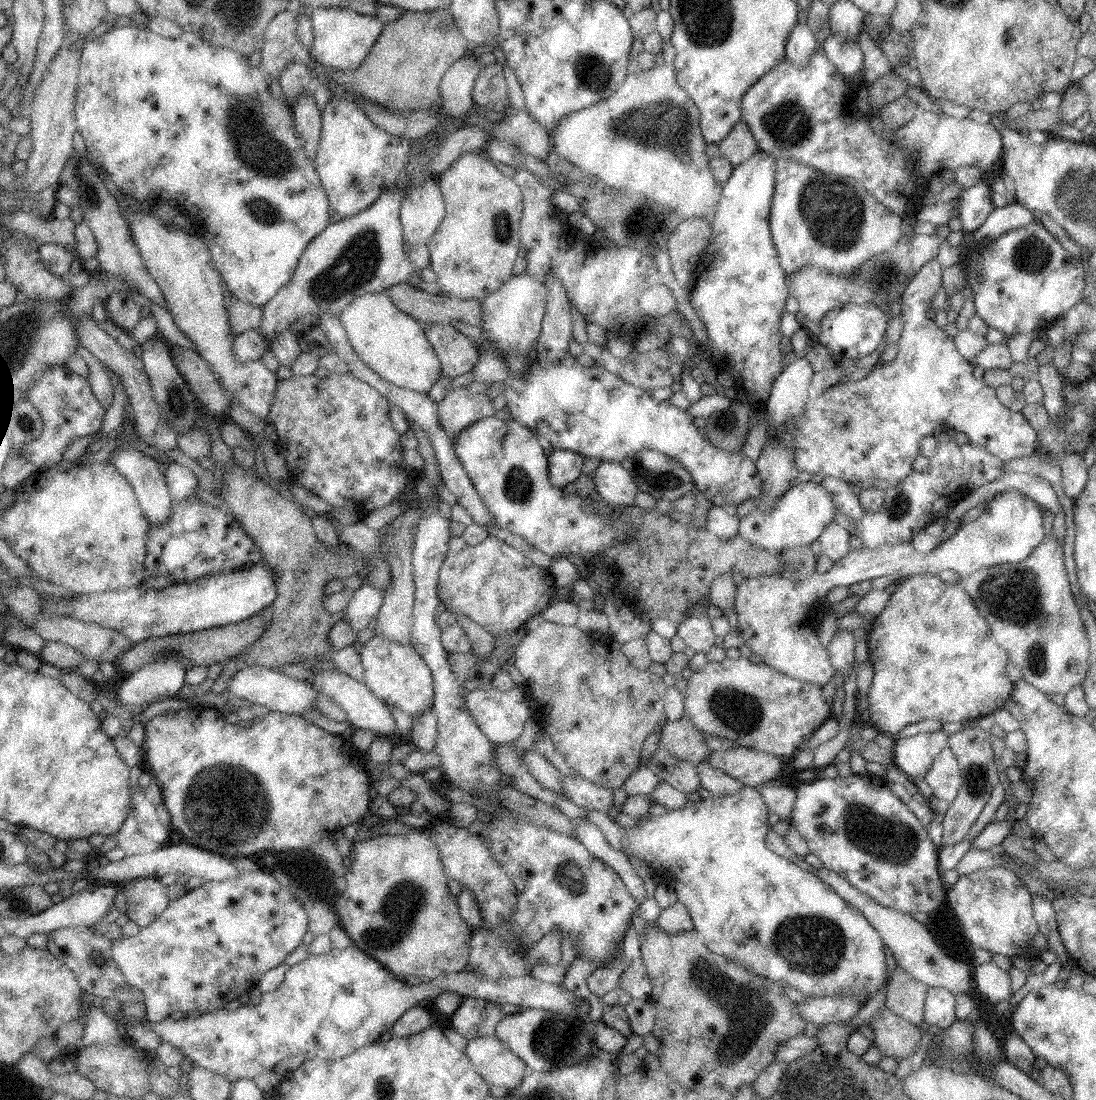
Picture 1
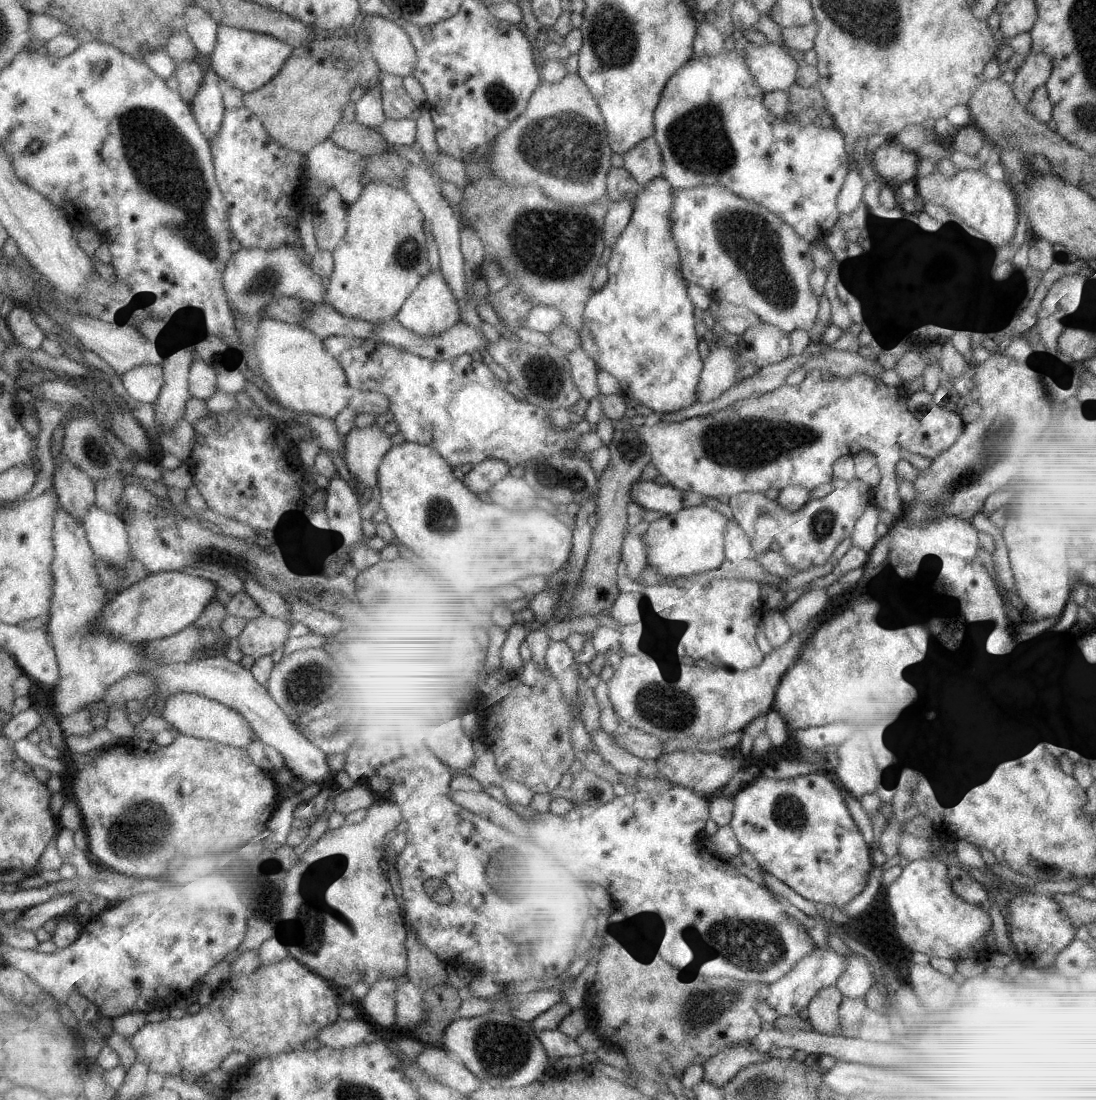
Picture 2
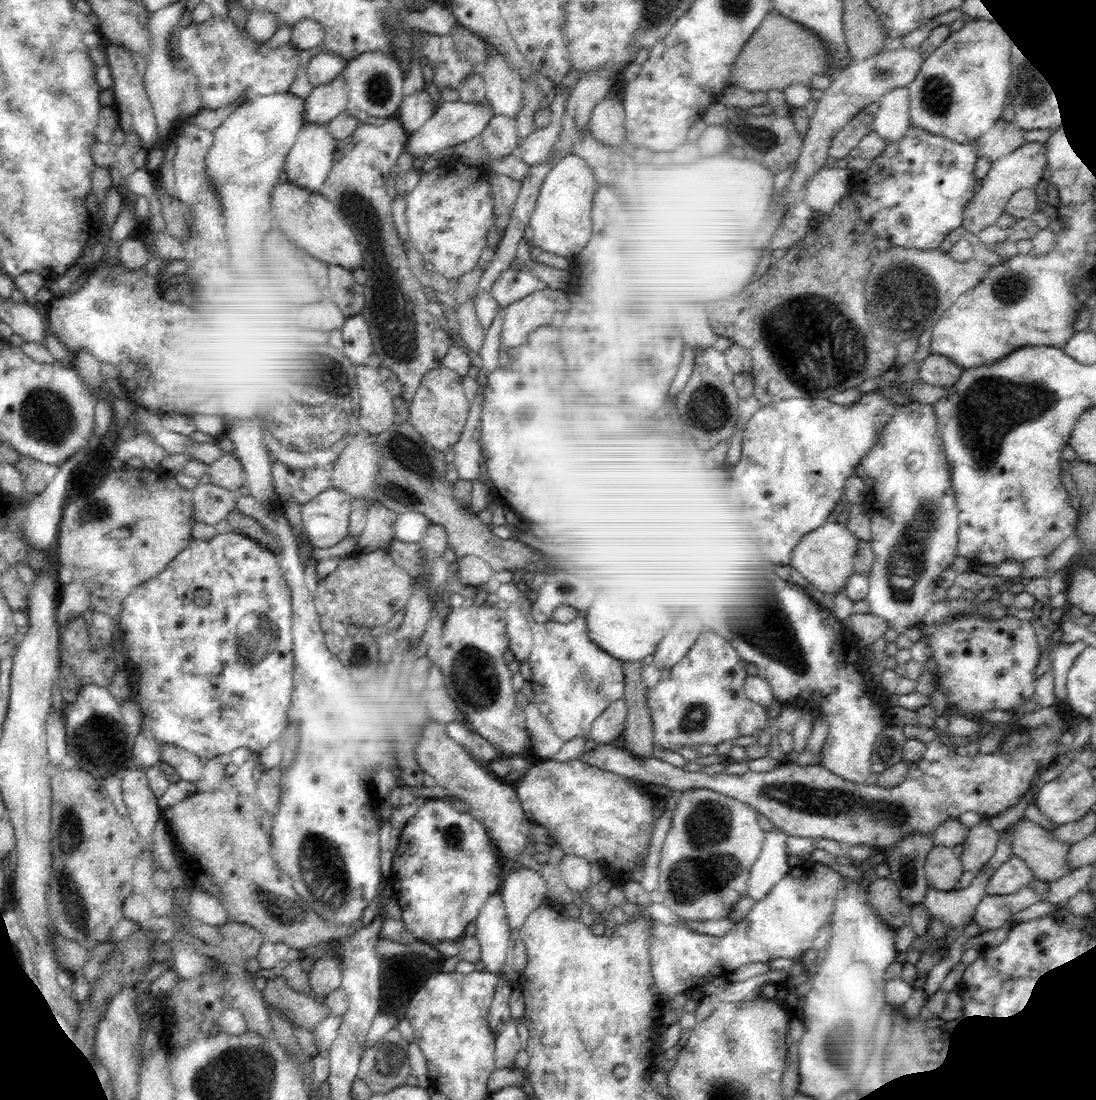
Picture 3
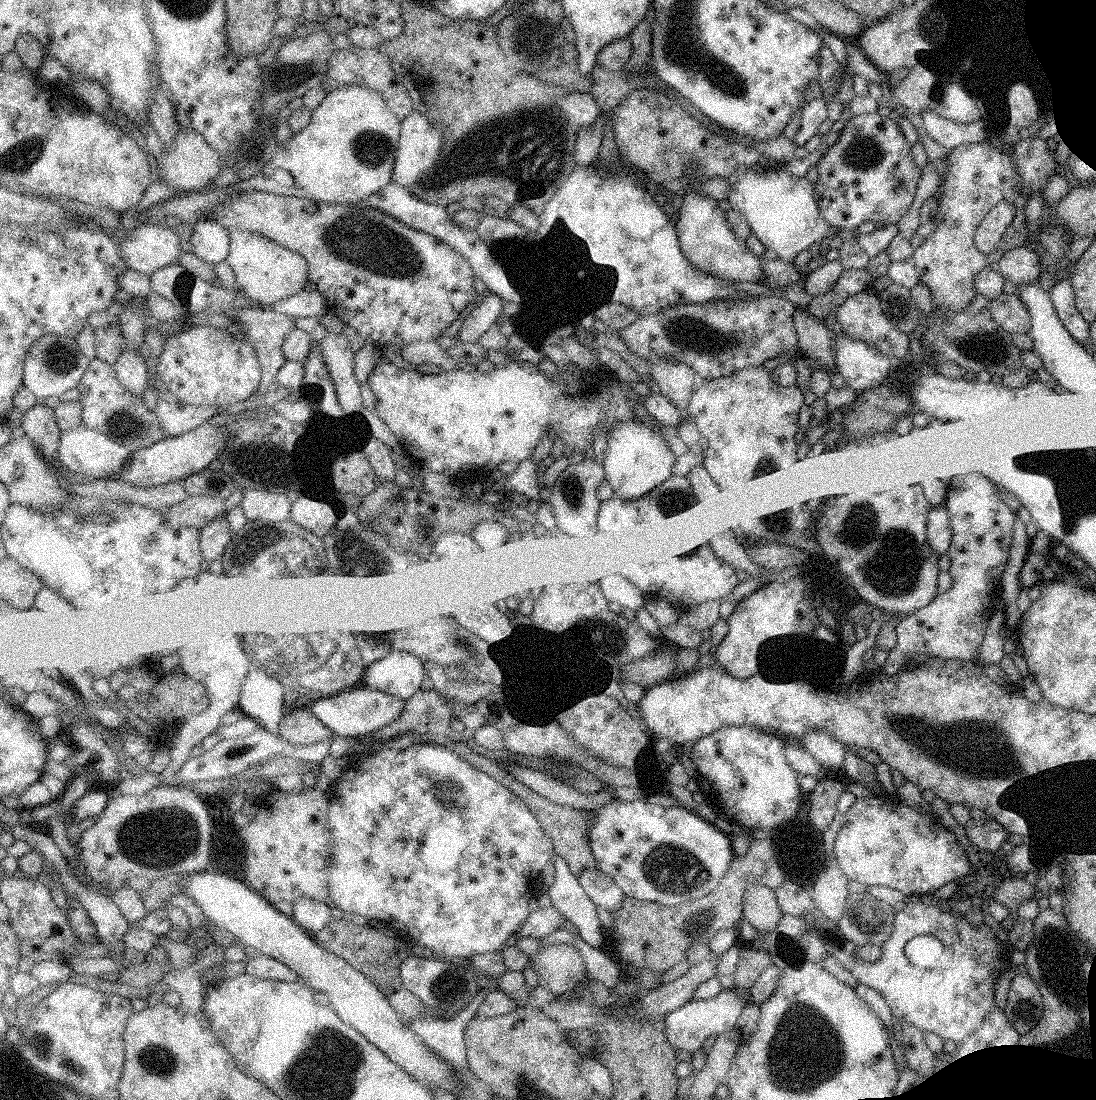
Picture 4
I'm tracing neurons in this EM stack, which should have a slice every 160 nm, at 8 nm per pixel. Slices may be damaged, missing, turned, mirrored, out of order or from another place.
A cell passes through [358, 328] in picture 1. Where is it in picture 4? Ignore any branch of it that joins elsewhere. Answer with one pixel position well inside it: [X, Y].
[269, 273]

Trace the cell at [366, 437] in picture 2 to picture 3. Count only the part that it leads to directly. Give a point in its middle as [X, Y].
[534, 311]

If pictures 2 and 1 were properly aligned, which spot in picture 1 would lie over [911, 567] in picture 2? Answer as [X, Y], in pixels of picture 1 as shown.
[975, 568]

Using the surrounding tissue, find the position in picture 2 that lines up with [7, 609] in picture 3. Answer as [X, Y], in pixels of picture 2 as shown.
[338, 1052]

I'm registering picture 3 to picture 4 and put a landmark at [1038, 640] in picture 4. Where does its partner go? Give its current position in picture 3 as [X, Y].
[712, 1032]

